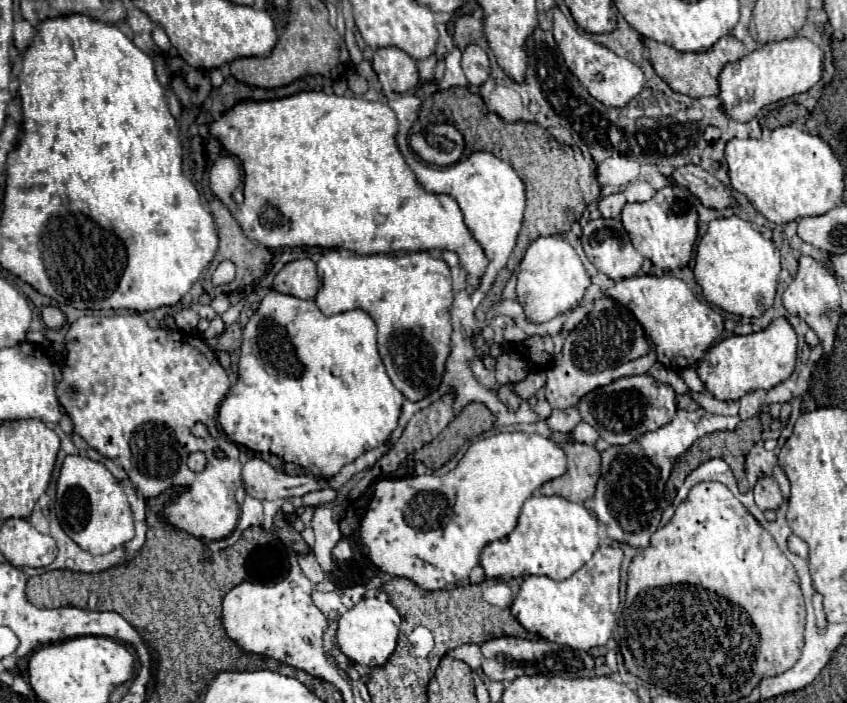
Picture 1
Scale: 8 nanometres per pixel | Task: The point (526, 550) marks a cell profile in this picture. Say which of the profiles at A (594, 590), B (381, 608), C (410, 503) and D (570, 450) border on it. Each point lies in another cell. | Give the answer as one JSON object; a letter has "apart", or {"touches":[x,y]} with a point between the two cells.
{"A":{"touches":[566,577]},"B":"apart","C":{"touches":[508,533]},"D":{"touches":[565,497]}}

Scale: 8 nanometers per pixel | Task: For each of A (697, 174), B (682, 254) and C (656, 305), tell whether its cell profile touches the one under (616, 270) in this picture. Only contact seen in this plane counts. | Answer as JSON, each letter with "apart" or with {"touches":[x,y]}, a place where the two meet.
{"A":"apart","B":{"touches":[630,239]},"C":{"touches":[626,277]}}

